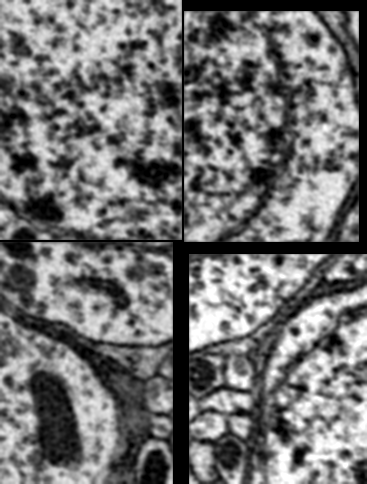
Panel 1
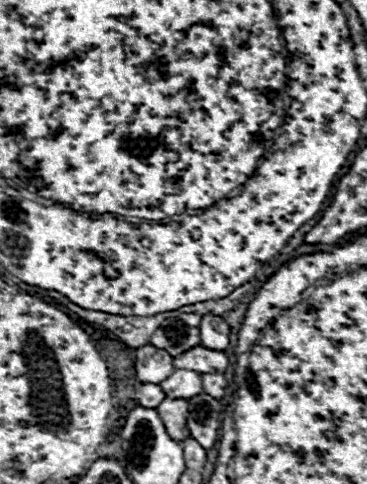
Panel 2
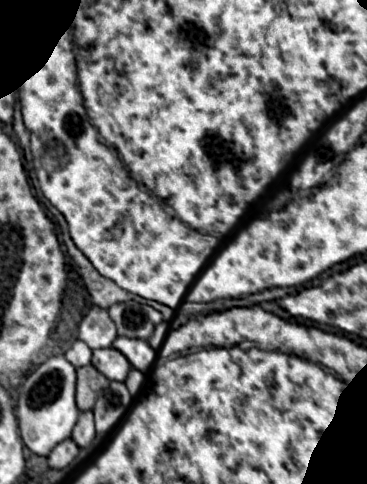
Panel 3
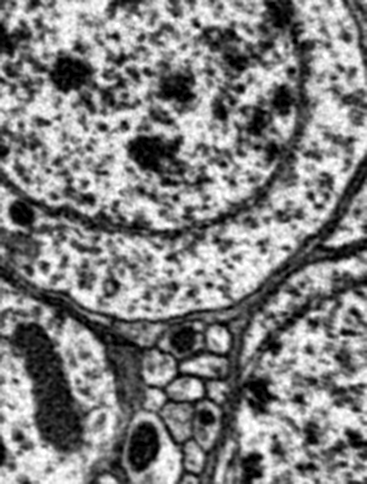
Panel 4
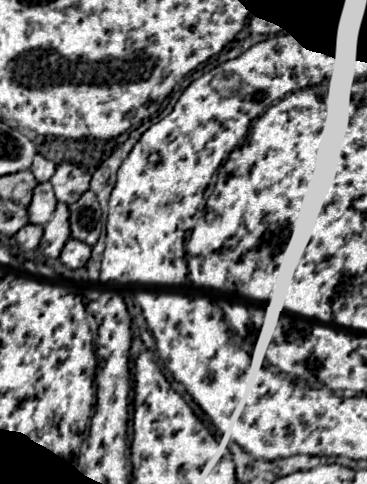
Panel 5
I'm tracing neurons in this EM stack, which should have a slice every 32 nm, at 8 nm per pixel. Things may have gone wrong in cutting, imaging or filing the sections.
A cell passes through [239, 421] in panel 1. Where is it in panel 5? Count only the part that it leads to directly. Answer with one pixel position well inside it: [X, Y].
[29, 238]

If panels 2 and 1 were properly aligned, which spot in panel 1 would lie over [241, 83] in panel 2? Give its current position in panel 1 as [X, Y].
[243, 121]

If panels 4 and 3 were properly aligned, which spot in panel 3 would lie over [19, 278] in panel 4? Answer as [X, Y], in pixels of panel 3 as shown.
[35, 178]

